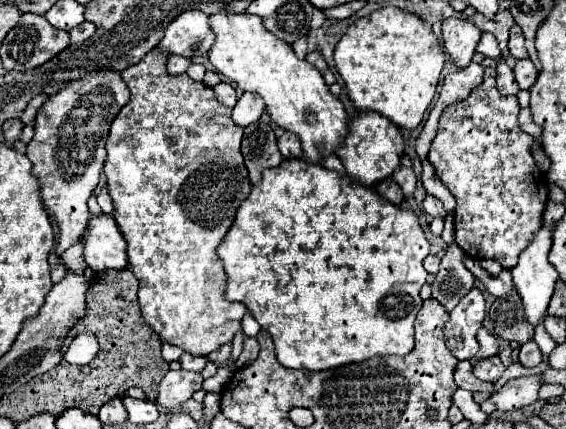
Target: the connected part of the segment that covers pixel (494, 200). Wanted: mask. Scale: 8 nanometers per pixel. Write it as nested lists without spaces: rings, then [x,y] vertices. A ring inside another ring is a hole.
[[[487,66],[483,84],[443,112],[429,162],[457,200],[455,240],[459,248],[471,258],[493,258],[511,270],[543,224],[549,190],[529,150],[533,136],[519,128],[519,102],[515,96],[501,96],[495,78],[495,68]]]

